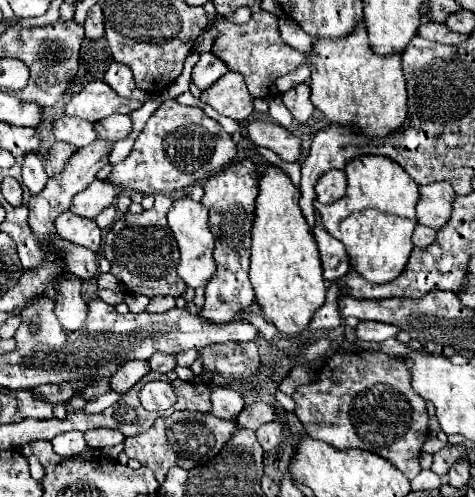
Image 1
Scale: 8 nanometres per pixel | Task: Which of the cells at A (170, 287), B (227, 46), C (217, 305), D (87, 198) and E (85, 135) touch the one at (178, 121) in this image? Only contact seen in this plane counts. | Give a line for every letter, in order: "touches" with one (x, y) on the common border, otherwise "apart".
A: touches (163, 192)
B: apart
C: touches (217, 172)
D: touches (116, 185)
E: apart

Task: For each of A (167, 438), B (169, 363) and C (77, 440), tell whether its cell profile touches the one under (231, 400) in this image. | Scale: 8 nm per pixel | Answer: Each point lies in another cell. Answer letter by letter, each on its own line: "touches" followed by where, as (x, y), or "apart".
A: touches (221, 418)
B: apart
C: apart

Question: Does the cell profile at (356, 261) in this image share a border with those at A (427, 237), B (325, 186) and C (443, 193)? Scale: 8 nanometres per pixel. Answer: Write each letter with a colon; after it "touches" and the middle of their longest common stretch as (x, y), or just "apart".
A: touches (412, 236)
B: touches (345, 189)
C: touches (416, 205)

